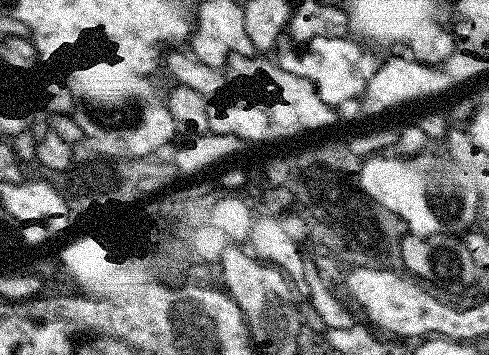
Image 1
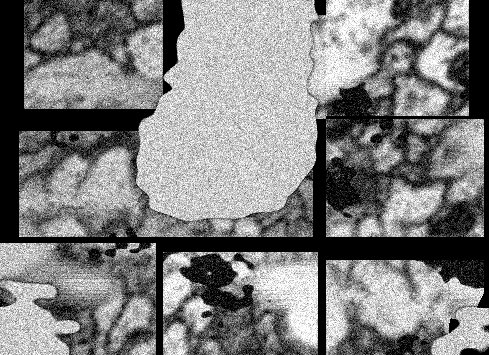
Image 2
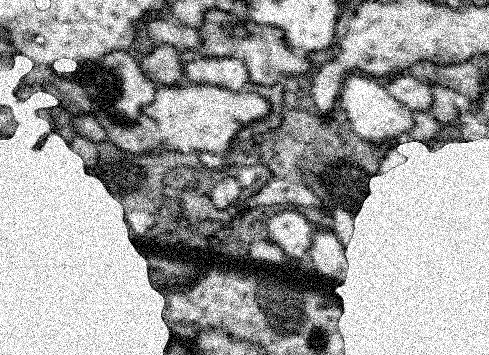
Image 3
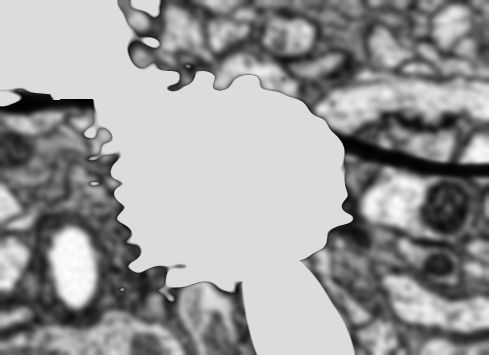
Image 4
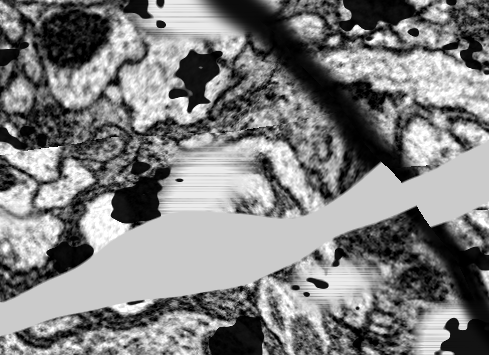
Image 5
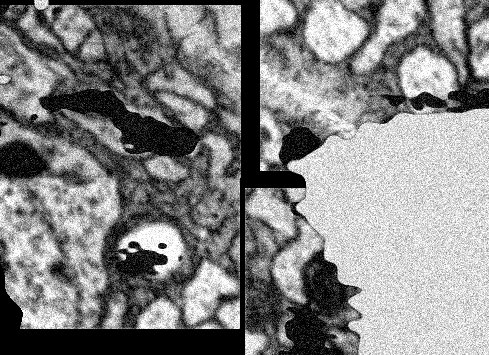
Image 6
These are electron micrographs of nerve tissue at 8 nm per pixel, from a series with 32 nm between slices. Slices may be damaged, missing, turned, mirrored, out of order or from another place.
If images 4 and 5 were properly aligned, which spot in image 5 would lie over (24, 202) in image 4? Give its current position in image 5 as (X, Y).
(99, 175)

